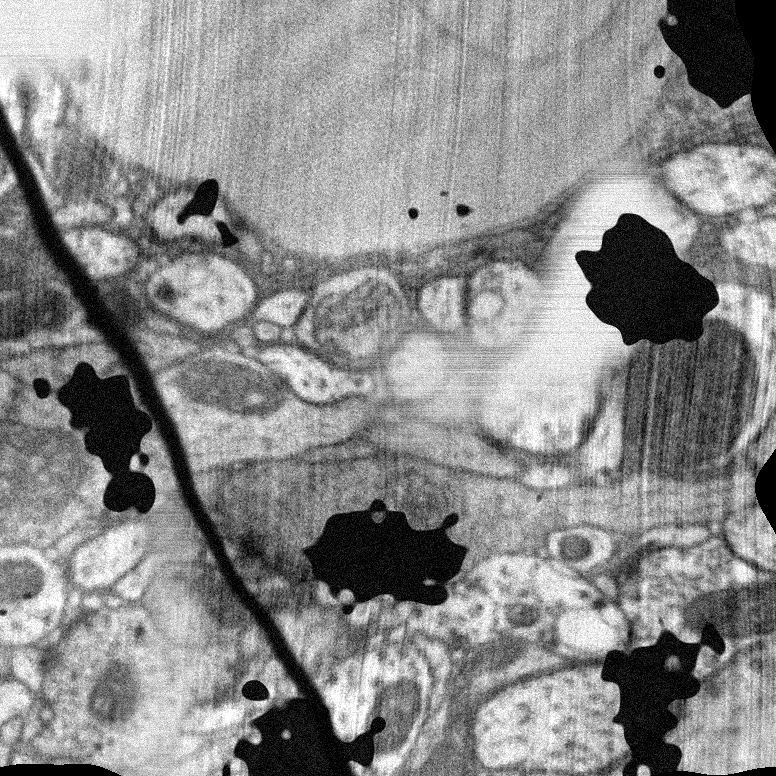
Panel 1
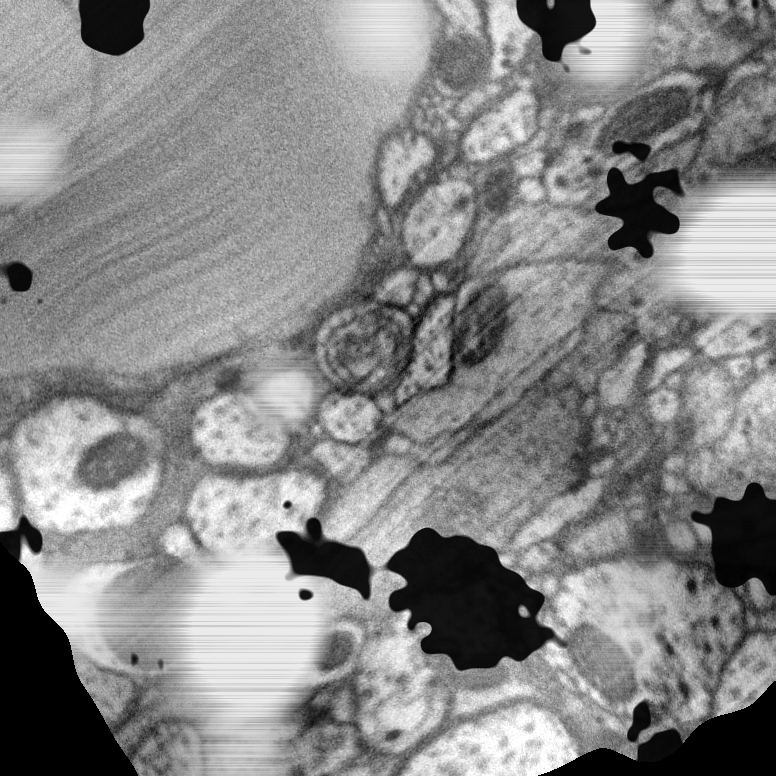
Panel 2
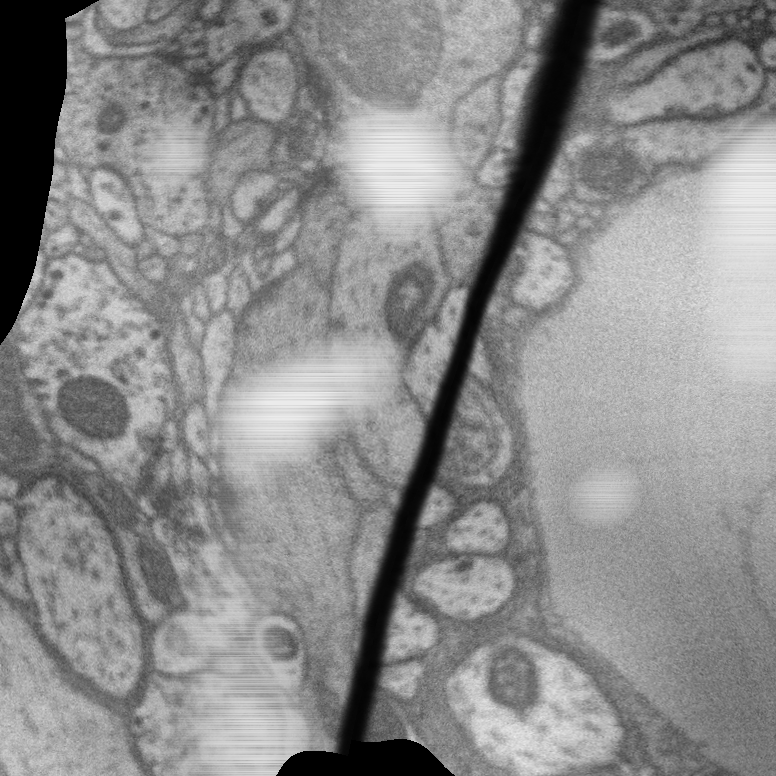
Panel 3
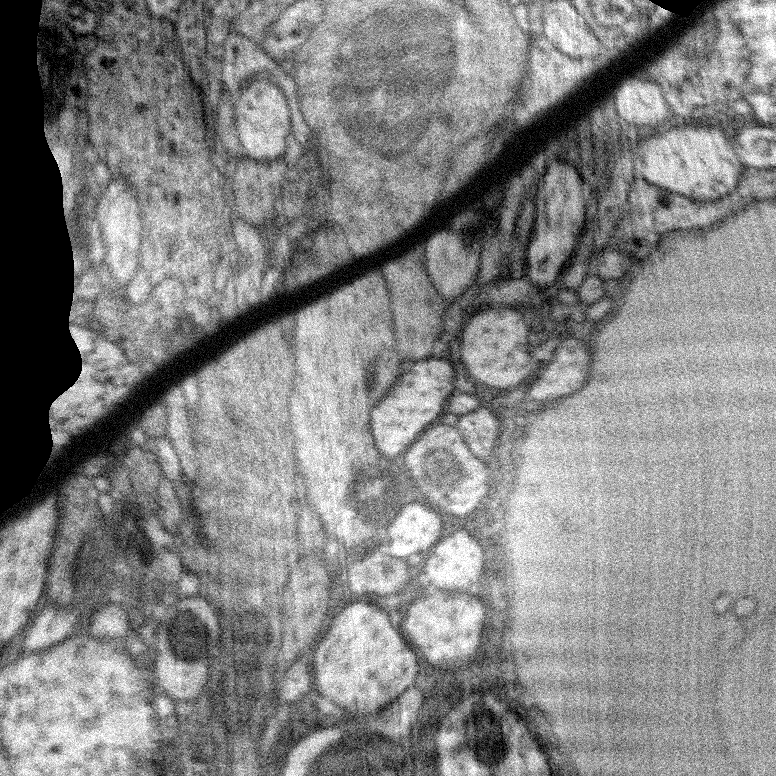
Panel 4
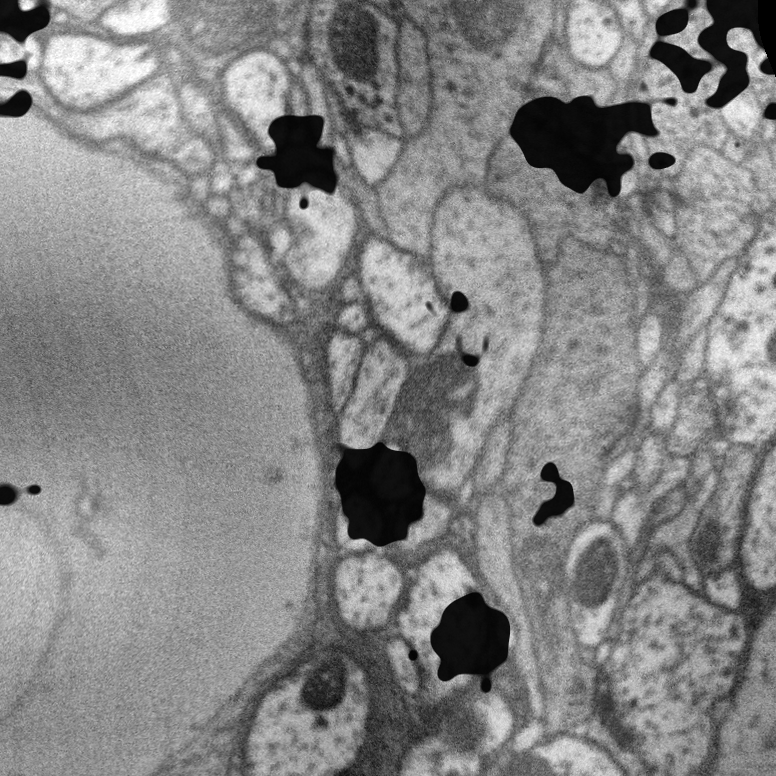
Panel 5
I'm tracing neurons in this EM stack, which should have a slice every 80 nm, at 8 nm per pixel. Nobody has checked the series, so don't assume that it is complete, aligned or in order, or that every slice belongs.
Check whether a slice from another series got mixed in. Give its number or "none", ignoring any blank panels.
none

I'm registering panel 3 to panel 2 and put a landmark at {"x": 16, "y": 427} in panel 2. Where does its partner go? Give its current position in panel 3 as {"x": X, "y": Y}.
{"x": 614, "y": 723}

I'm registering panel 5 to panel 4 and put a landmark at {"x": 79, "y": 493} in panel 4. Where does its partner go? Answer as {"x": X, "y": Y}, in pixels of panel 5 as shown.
{"x": 742, "y": 461}

